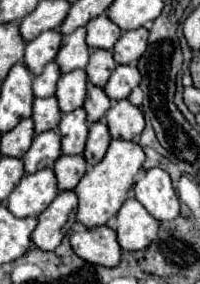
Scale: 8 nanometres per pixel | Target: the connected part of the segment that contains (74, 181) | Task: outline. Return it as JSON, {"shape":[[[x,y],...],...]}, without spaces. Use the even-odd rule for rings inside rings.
{"shape":[[[62,155],[54,165],[54,173],[58,177],[60,189],[74,189],[82,179],[82,175],[86,173],[86,159],[82,155],[74,155],[74,157]]]}

